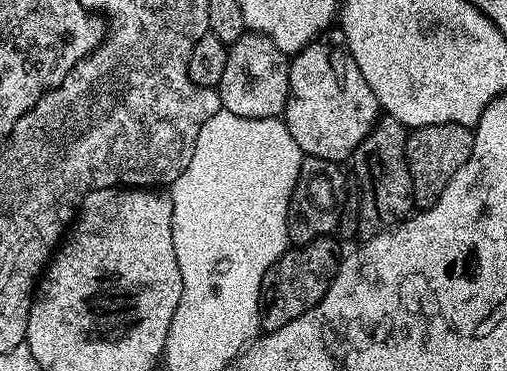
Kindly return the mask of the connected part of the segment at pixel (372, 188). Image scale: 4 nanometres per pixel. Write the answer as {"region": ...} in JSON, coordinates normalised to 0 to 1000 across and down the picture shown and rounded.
{"region":[[[753,307],[728,367],[710,385],[692,420],[704,447],[704,482],[712,491],[708,523],[708,628],[732,631],[759,623],[801,588],[817,566],[815,491],[799,431],[799,369],[803,345],[779,315]]]}

